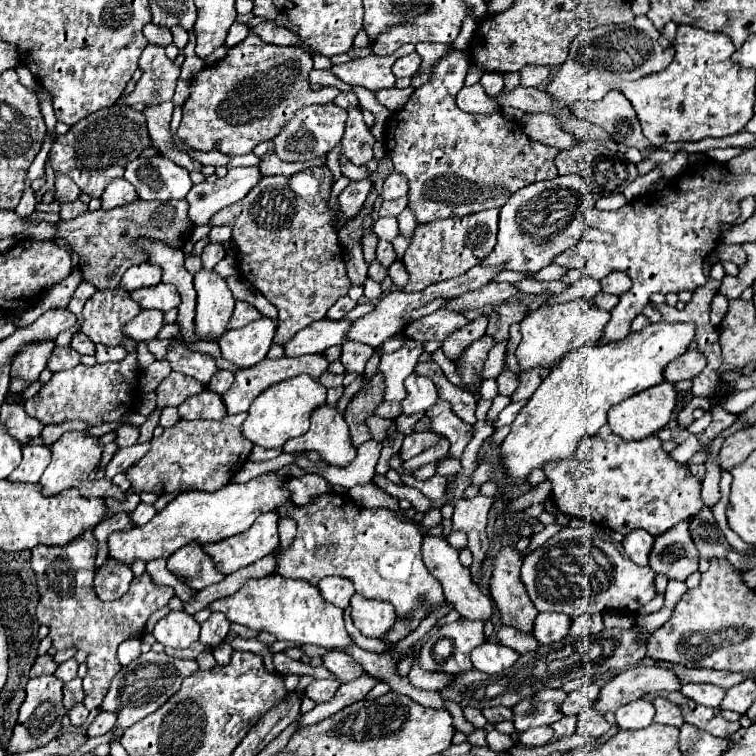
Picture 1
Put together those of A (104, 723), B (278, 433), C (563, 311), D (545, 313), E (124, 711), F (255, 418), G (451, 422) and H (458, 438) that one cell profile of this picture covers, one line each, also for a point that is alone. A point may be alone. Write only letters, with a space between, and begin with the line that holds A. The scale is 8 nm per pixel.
A
B F
C D
E
G H

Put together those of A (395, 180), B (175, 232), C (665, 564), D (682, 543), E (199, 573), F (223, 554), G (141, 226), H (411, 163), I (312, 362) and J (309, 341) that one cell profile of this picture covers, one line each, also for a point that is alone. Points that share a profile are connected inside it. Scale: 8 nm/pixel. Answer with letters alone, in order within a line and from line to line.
A
B G
C D
E
F
H
I
J

